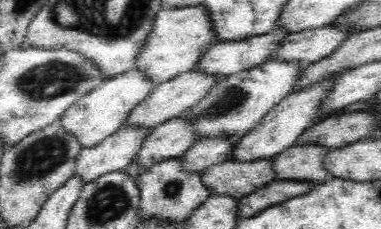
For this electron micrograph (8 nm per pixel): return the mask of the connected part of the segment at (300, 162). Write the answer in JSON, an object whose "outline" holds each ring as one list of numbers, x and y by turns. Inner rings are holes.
{"outline":[[296,144,284,149,271,158,274,179,316,185,328,181,333,176,322,167,322,161,329,150,316,144]]}

